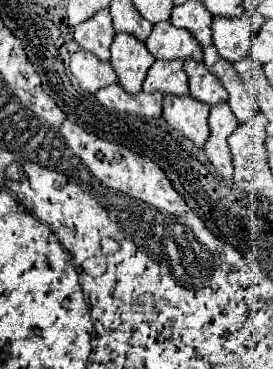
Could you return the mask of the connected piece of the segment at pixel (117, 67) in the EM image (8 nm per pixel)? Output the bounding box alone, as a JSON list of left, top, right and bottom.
[111,35,153,95]

